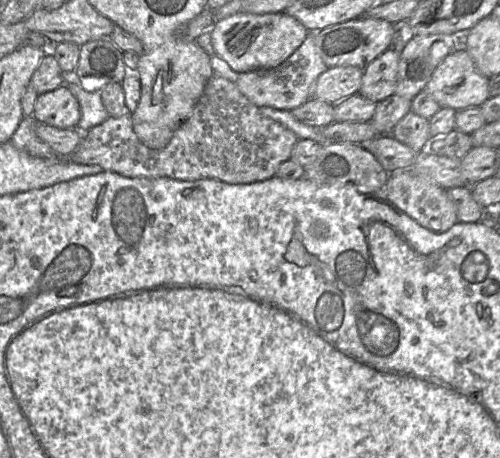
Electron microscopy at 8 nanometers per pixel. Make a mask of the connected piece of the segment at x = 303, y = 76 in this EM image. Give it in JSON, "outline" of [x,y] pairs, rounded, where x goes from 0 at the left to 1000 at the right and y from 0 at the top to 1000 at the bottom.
{"outline":[[[616,70],[606,94],[568,135],[540,151],[474,157],[434,118],[426,118],[420,133],[428,162],[466,179],[480,201],[514,234],[538,231],[578,242],[602,231],[624,212],[634,170],[656,148],[636,118],[630,72],[624,70]]]}

